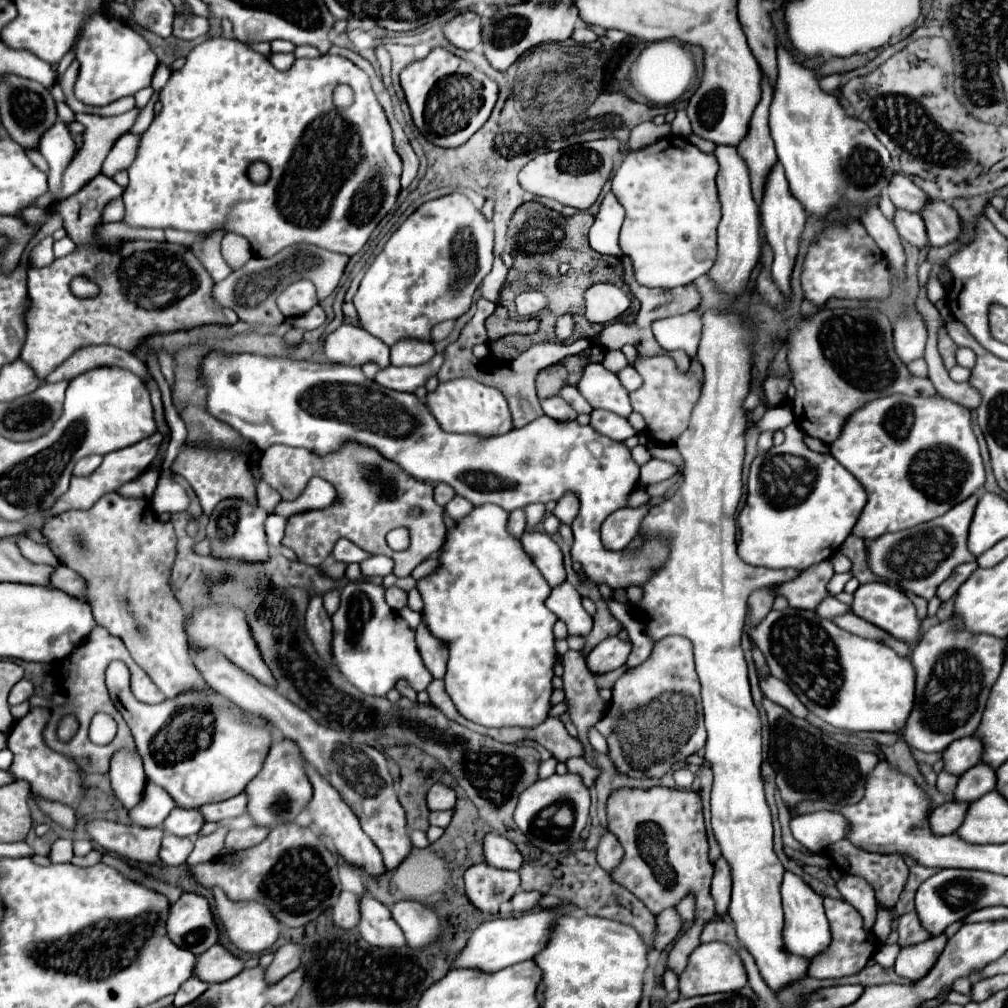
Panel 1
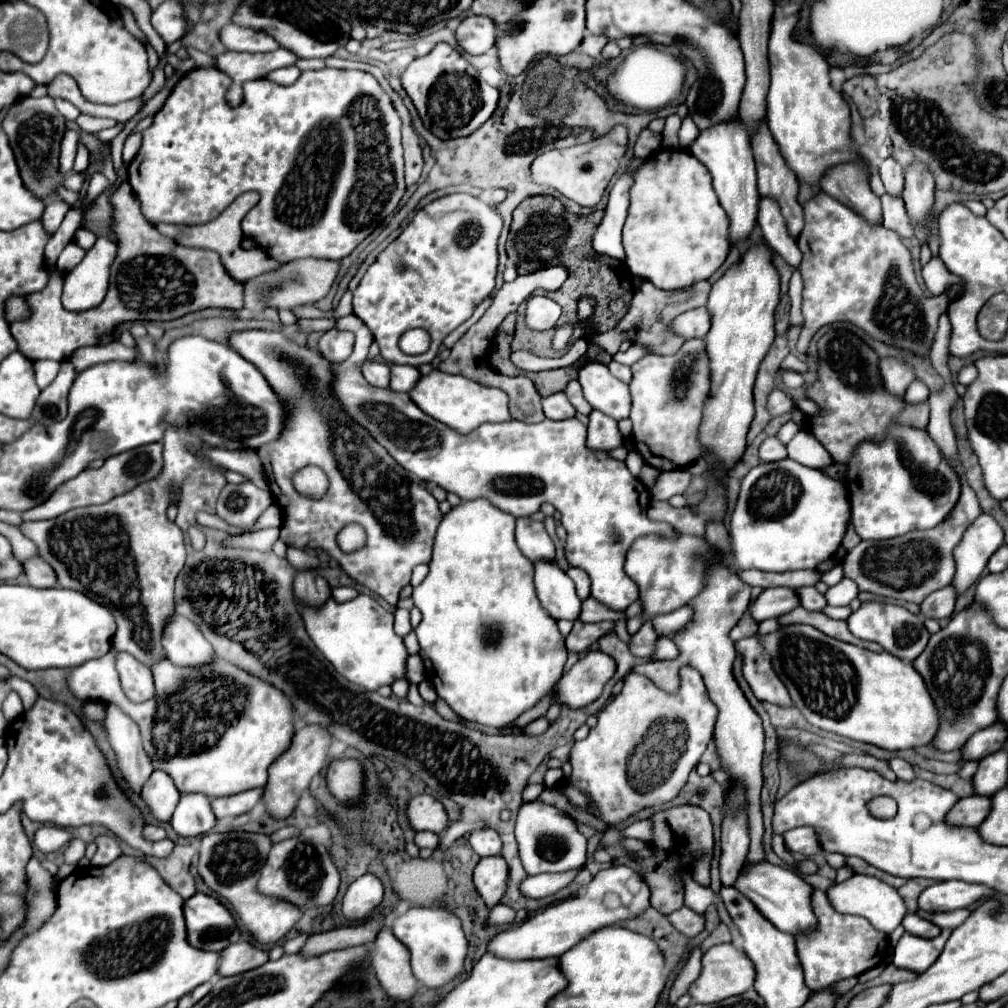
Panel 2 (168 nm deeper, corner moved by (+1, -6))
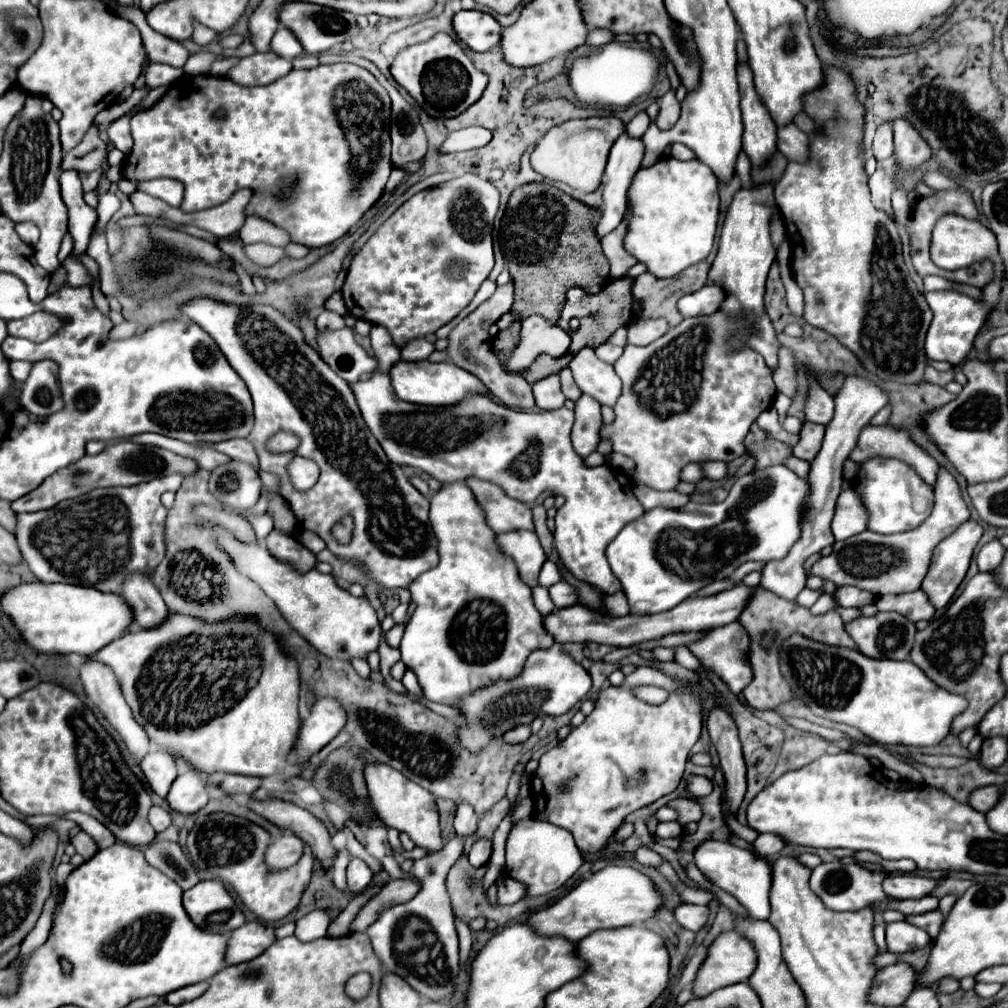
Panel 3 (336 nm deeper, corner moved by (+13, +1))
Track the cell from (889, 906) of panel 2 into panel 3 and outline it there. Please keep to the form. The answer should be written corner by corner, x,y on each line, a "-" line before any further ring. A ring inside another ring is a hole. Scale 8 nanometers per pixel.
832,861
832,863
822,863
812,871
810,887
828,909
836,909
836,911
860,911
860,909
870,907
880,913
894,909
904,915
922,915
922,913
938,909
938,897
934,897
934,895
922,897
922,899
892,899
892,897
888,897
882,889
884,877
886,877
886,873
882,873
882,871
870,871
856,863
844,865
840,861

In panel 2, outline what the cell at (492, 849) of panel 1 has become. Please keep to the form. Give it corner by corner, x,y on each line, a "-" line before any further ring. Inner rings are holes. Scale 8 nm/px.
482,828
482,830
470,832
470,846
478,856
498,856
502,842
496,830

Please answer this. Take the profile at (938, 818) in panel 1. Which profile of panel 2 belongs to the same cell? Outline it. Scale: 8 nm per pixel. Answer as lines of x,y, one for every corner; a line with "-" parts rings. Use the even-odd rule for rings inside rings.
968,796
962,798
952,812
948,812
948,822
956,826
980,826
992,810
990,796

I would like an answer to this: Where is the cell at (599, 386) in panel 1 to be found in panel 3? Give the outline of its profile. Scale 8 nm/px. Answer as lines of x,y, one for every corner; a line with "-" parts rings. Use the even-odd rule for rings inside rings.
584,347
580,353
576,353
570,361
570,369
582,393
590,395
600,405
616,405
622,393
622,381
614,373
612,365
606,365
594,355
594,349

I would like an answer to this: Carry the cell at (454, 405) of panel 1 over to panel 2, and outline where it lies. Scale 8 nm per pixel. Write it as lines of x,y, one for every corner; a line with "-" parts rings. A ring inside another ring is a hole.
432,370
430,374
420,376
420,380
414,384
414,388
408,394
410,394
412,402
420,410
424,410
428,416
432,416
464,434
476,430
482,422
510,420
508,396
502,390
482,386
482,384
472,382
464,376
452,376
452,374
444,374
440,370

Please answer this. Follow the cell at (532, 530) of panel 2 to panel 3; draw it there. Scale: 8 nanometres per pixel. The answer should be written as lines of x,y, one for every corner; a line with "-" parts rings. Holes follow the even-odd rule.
470,477
466,483
474,491
476,501
482,505
482,509
486,513
488,525
496,533
510,533
516,529
534,531
532,511
526,503
506,497
500,487
492,485
488,481
478,481
478,479

